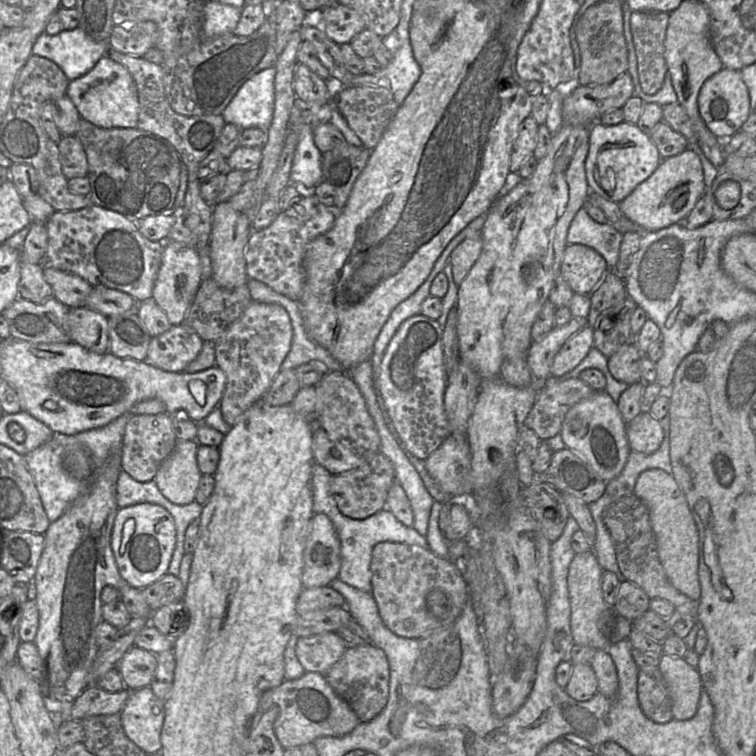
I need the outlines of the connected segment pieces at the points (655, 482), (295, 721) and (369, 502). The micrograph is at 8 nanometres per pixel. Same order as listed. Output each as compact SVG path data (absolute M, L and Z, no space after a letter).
M649 469L637 478L633 494L648 508L658 558L670 584L680 593L698 601L701 594L698 578L698 531L683 492L672 475L661 469Z
M305 672L298 679L284 681L269 690L273 690L273 701L279 708L273 724L274 733L284 749L302 747L320 737L342 737L360 723L352 708L332 689L323 674Z
M378 452L361 466L333 475L330 482L330 493L343 515L363 520L385 509L388 491L395 481L395 472L391 461Z

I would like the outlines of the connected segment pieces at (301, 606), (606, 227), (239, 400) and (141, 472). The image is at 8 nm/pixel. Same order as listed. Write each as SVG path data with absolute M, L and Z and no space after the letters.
M330 585L316 588L303 588L297 600L297 614L345 607L345 598Z
M582 207L573 218L567 234L567 244L582 244L596 250L606 261L608 269L619 260L623 234L611 223L598 223Z
M252 301L242 315L215 343L216 365L226 375L226 387L219 403L224 421L234 426L239 417L271 387L288 355L293 337L289 314L279 304Z
M168 413L157 415L133 414L129 418L120 448L121 470L138 482L154 479L160 465L173 452L178 442L173 430L173 416Z

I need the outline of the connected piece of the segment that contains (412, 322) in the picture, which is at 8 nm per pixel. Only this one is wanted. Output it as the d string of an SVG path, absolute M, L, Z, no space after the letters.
M421 313L405 320L384 354L379 388L404 451L421 460L425 460L451 435L444 408L447 378L443 328L439 322Z

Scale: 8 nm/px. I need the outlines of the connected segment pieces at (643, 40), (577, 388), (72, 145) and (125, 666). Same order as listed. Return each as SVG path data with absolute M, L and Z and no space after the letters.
M633 11L631 33L638 61L638 74L644 93L653 95L664 84L668 67L664 58L664 41L670 13Z
M550 375L540 384L525 425L542 441L559 434L567 411L596 391L579 377L560 381Z
M62 136L58 142L62 173L67 180L88 174L86 153L76 136Z
M133 646L117 665L121 677L130 691L150 685L158 664L157 655Z

